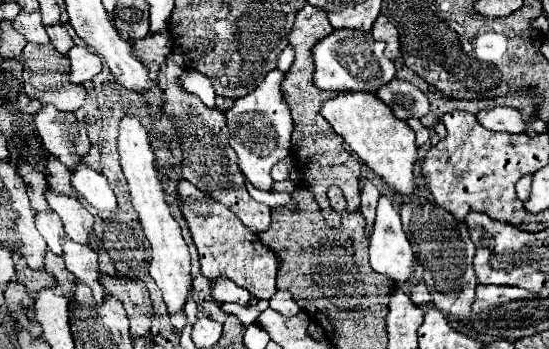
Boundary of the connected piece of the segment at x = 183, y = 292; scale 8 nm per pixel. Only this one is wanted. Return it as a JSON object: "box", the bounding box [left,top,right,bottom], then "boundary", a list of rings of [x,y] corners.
{"box":[118,116,192,314],"boundary":[[[124,116],[120,120],[120,136],[118,136],[118,152],[120,152],[120,164],[124,170],[124,176],[130,186],[132,204],[140,216],[140,224],[144,228],[144,234],[152,248],[152,262],[150,262],[150,276],[162,290],[164,302],[168,306],[170,314],[176,314],[184,310],[186,300],[190,296],[192,276],[190,276],[190,252],[188,246],[180,234],[178,222],[172,218],[168,204],[164,200],[164,192],[160,186],[160,176],[154,168],[154,152],[148,142],[148,134],[142,128],[142,124],[132,116]]]}

